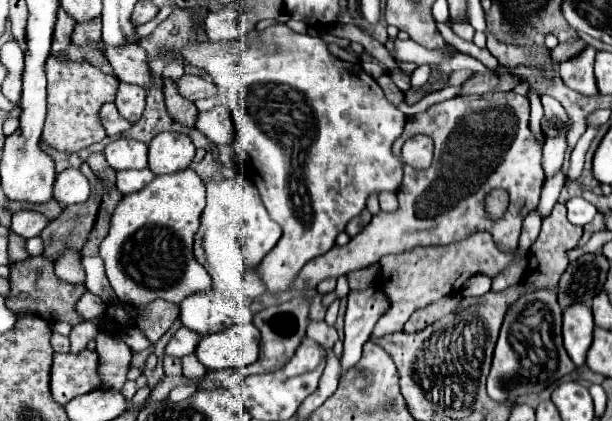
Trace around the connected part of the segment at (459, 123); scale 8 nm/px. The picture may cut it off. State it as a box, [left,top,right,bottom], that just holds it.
[292,92,544,290]

